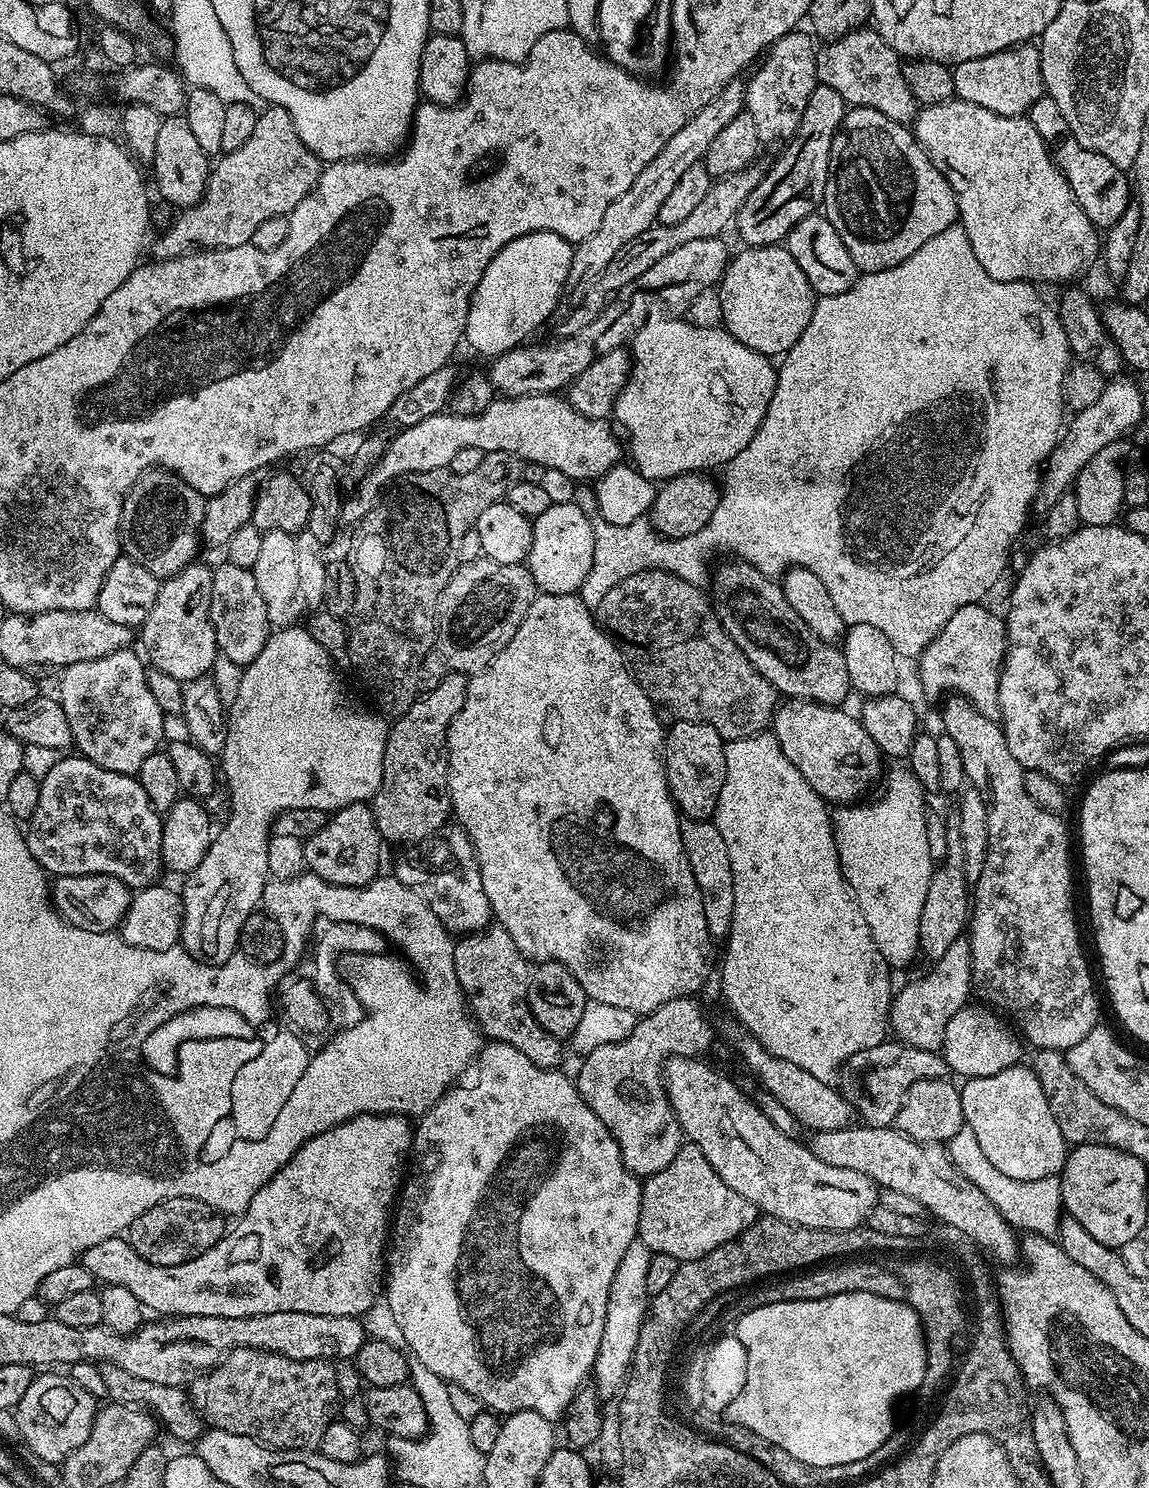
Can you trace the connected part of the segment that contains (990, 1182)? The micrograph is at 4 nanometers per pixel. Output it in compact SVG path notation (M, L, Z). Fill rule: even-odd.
M967 1126L960 1128L958 1134L954 1134L954 1138L946 1142L946 1147L948 1157L952 1159L952 1165L967 1180L974 1182L974 1186L978 1186L978 1190L982 1190L982 1194L986 1194L990 1202L994 1202L996 1209L1008 1219L1013 1228L1033 1236L1055 1237L1060 1228L1060 1218L1064 1207L1059 1175L1042 1178L1041 1181L1019 1181L1008 1178L986 1158L985 1154L982 1154L974 1131Z

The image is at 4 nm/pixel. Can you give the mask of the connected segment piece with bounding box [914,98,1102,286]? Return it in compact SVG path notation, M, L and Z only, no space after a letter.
M953 98L923 105L916 113L914 135L930 162L950 182L960 211L959 227L966 230L966 238L974 246L974 258L990 278L1002 282L1027 280L1040 286L1063 285L1075 281L1072 279L1082 275L1095 260L1097 263L1102 252L1101 233L1078 206L1078 198L1074 198L1070 182L1060 173L1049 145L1024 116L994 114L974 106L974 102Z

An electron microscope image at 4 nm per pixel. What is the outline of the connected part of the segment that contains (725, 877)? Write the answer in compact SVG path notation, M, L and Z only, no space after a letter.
M681 819L680 833L686 862L690 862L694 882L698 882L698 894L702 894L702 914L706 914L706 930L713 941L723 941L732 929L734 918L734 874L730 870L730 850L712 820Z

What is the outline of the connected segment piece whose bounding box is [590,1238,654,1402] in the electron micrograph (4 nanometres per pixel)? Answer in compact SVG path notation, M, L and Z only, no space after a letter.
M638 1238L626 1254L622 1254L622 1262L618 1262L618 1270L614 1270L614 1282L610 1282L610 1294L606 1298L606 1326L602 1330L602 1342L598 1346L596 1361L591 1370L596 1393L601 1401L619 1397L624 1382L628 1378L628 1367L638 1346L638 1334L642 1330L644 1315L648 1309L650 1293L647 1276L650 1274L653 1253Z

